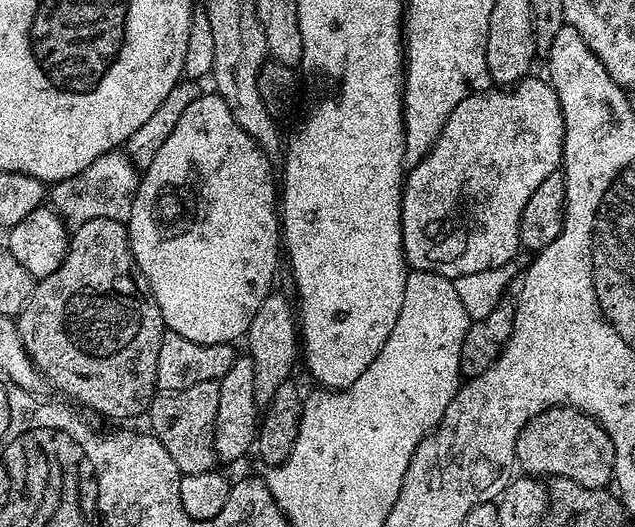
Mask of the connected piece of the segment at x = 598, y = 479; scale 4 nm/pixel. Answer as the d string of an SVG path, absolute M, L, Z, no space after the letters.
M557 405L554 409L547 409L541 415L537 415L535 418L533 418L533 420L530 421L526 427L524 427L519 435L519 438L517 439L517 443L515 444L515 460L518 468L522 470L524 474L543 475L539 473L548 473L548 478L558 479L564 477L565 479L573 479L577 483L581 483L590 489L604 488L604 486L606 486L615 475L615 452L613 451L613 443L609 439L609 435L602 427L600 427L600 425L597 424L597 422L593 420L593 418L589 416L588 413L583 413L580 411L580 409L570 409L570 407L567 405Z

